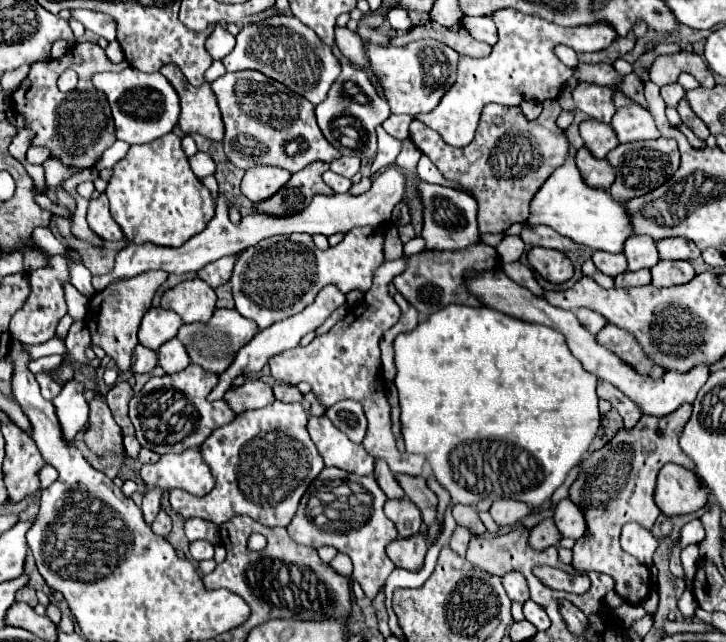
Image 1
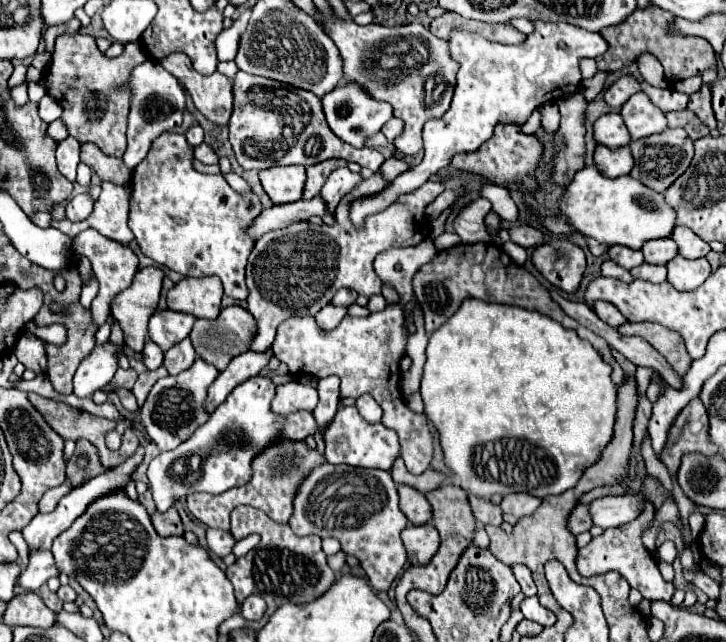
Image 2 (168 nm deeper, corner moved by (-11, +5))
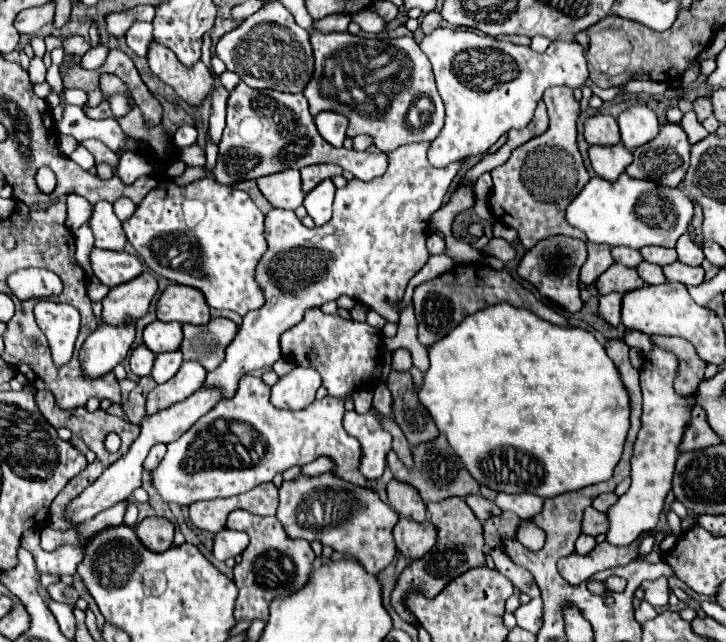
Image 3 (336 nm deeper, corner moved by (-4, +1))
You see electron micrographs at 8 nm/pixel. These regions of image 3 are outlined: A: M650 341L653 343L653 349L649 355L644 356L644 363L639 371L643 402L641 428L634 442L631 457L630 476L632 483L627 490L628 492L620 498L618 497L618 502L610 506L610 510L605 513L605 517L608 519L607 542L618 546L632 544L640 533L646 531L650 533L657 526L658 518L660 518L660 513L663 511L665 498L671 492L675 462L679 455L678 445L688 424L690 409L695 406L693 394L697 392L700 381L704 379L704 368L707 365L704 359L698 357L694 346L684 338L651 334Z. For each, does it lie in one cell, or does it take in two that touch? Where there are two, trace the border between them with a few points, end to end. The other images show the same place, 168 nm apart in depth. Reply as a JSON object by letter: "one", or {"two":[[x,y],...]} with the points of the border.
{"A":{"two":[[653,345],[662,347],[676,358],[673,388],[680,395],[692,395]]}}

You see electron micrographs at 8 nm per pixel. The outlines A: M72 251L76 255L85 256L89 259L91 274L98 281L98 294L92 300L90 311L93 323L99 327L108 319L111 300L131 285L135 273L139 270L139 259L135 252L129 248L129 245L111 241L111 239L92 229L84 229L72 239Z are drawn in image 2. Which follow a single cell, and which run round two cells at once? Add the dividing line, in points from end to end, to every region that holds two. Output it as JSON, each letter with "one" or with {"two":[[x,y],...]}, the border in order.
{"A":"one"}

